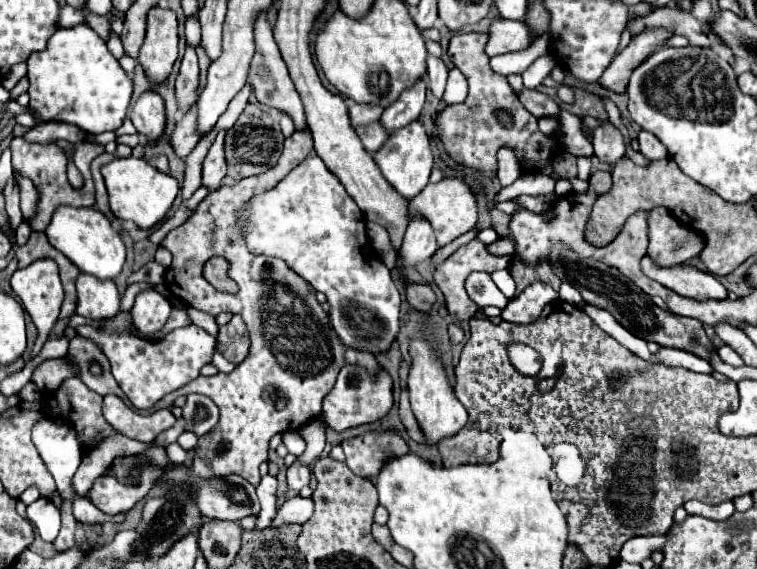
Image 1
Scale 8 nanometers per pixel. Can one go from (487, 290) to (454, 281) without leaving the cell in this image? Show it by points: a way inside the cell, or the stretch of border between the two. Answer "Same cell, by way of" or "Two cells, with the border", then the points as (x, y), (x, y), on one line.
Two cells, with the border (479, 309), (479, 306), (473, 303), (473, 300), (468, 296), (465, 289), (465, 281), (475, 271), (491, 274)

